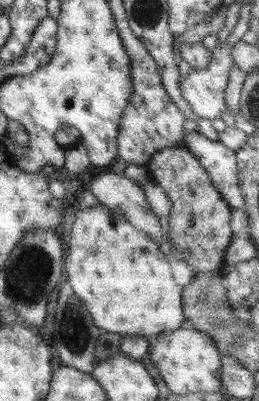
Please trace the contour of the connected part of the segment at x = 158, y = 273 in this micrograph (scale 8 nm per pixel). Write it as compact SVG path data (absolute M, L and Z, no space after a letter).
M106 205L81 207L75 213L76 219L66 230L66 274L76 296L86 304L98 328L110 330L122 336L142 336L153 339L155 336L178 330L185 321L181 300L182 288L176 284L171 274L168 257L156 241L144 231L132 226L126 218Z

